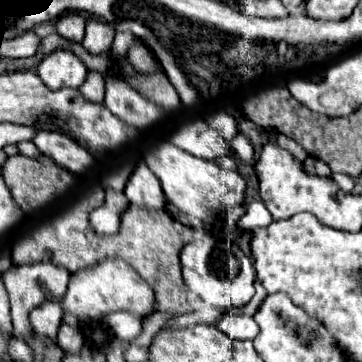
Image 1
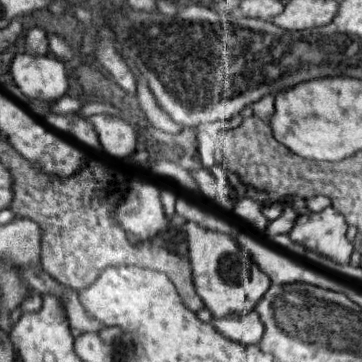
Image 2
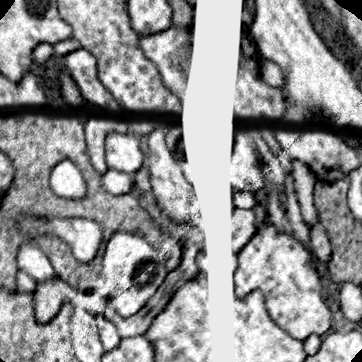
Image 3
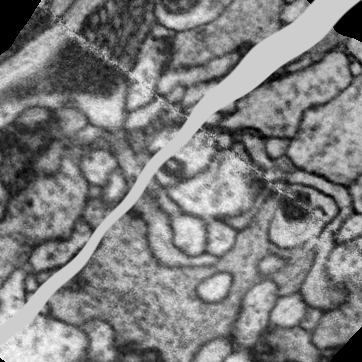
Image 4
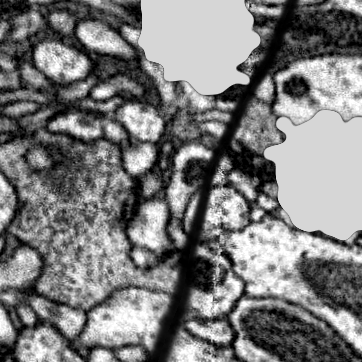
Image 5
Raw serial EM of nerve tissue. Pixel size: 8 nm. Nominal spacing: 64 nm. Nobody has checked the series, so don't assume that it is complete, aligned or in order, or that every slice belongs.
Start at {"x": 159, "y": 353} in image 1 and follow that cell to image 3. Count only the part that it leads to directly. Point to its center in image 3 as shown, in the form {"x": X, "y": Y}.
{"x": 88, "y": 349}

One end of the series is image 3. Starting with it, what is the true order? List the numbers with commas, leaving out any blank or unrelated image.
3, 4, 1, 5, 2

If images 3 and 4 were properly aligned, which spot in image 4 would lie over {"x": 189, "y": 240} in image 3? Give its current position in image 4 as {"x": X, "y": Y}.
{"x": 263, "y": 165}

